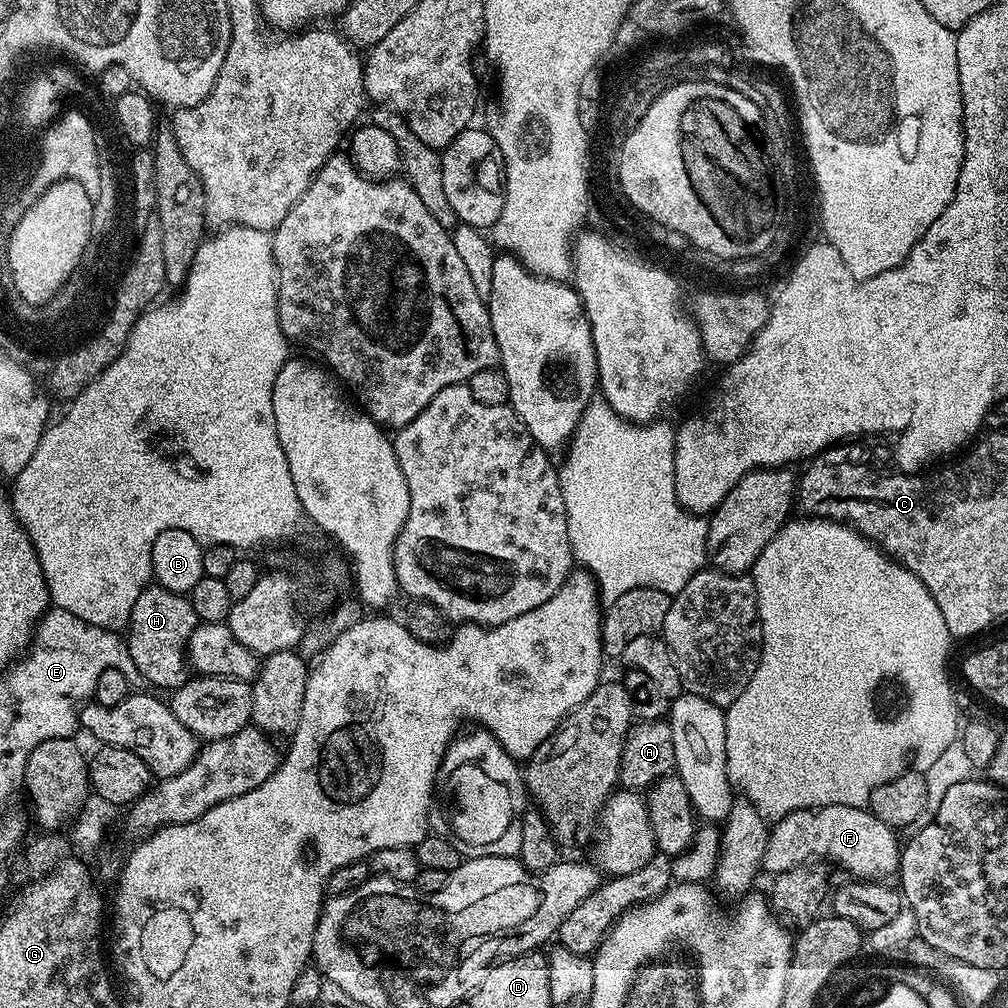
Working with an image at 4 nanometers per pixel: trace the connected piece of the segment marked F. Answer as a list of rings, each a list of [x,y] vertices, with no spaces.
[[[822,806],[794,810],[771,825],[762,868],[765,873],[779,874],[809,863],[813,858],[820,862],[833,860],[853,872],[853,877],[876,882],[899,869],[902,844],[896,841],[896,836],[897,833],[868,808]]]

